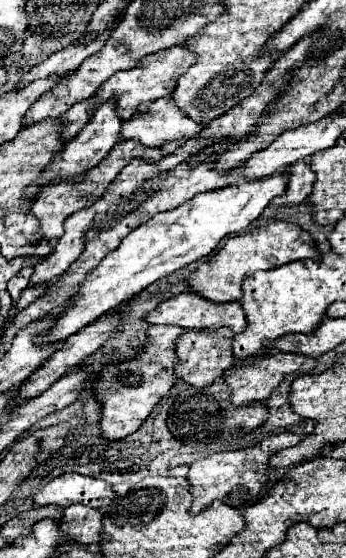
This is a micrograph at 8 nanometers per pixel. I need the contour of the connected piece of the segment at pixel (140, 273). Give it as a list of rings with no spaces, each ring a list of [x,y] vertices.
[[[272,174],[248,184],[202,192],[170,212],[152,216],[152,220],[140,224],[134,232],[130,232],[130,236],[126,236],[122,244],[110,252],[94,272],[88,274],[78,294],[72,298],[74,306],[58,318],[58,324],[44,340],[66,340],[70,334],[82,330],[98,316],[114,310],[118,304],[142,292],[152,282],[188,266],[194,260],[208,256],[218,246],[220,238],[244,230],[262,214],[274,196],[282,196],[282,192],[286,192],[288,180],[290,174]]]

